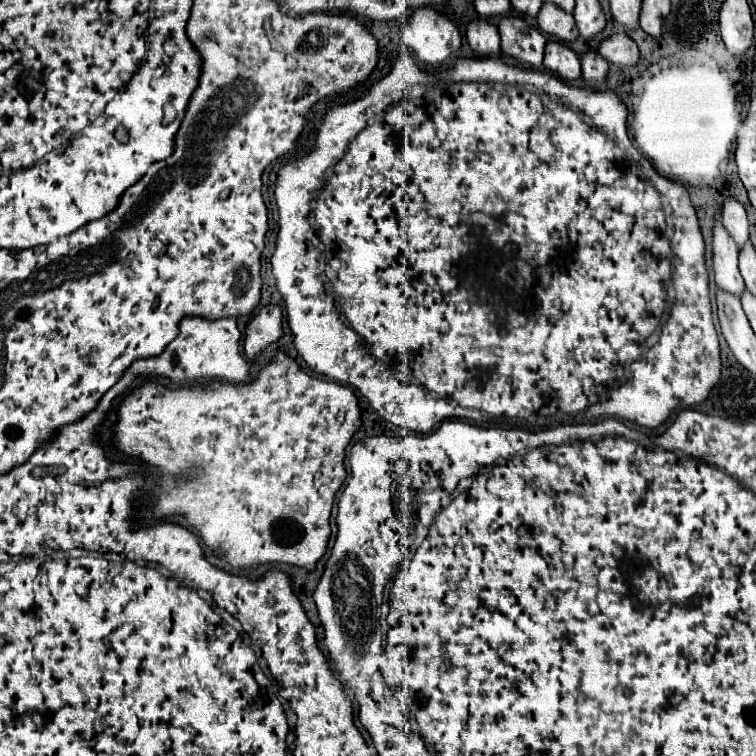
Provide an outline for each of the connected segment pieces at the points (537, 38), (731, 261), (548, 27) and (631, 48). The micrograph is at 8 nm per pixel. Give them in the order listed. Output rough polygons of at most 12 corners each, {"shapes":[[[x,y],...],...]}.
{"shapes":[[[509,15],[499,21],[501,51],[541,67],[547,37]],[[721,217],[713,225],[713,271],[723,291],[745,289],[737,265],[739,247]],[[543,3],[537,25],[557,41],[579,37],[571,13]],[[627,33],[603,39],[599,53],[617,65],[635,65],[639,49]]]}

